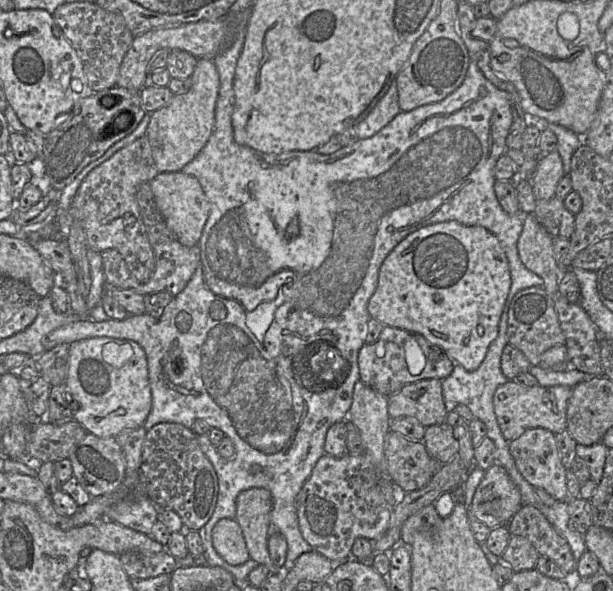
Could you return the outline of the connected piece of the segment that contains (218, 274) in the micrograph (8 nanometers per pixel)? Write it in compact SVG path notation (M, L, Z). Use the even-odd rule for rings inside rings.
M235 28L235 40L233 40L229 47L220 52L213 59L220 80L218 98L215 106L214 128L201 151L181 169L183 174L193 176L198 180L210 204L209 216L198 242L200 260L193 276L185 288L177 296L173 297L172 301L157 315L143 313L141 315L128 315L122 320L114 320L108 318L101 305L97 305L89 311L87 319L79 319L50 332L43 339L44 349L50 350L59 344L71 344L79 340L95 337L110 337L136 342L146 354L152 395L152 407L143 424L144 429L148 431L156 424L164 422L179 423L185 427L191 428L196 421L201 420L211 428L220 429L234 444L234 456L231 459L223 459L217 453L217 448L211 444L209 435L197 437L203 453L215 469L218 481L218 494L215 509L209 521L198 531L203 538L203 555L206 560L206 565L212 566L218 563L226 568L227 564L227 562L219 556L213 546L212 530L215 524L223 518L235 519L236 499L240 492L250 488L265 488L271 493L273 499L273 507L270 513L272 530L282 534L287 542L287 555L282 573L288 573L293 568L296 559L300 555L314 551L302 537L299 528L296 497L304 483L310 477L317 461L325 454L324 445L328 429L334 423L346 421L348 419L348 411L352 404L353 389L355 383L360 379L357 359L359 350L365 344L367 325L370 320L367 310L368 302L377 288L378 275L382 263L396 245L410 233L421 227L446 221L456 221L465 226L484 227L496 236L505 252L509 264L511 286L500 317L498 335L490 344L481 365L474 371L467 371L461 365L455 364L451 374L442 380L444 404L448 412L454 410L459 404L464 404L470 409L475 418L485 423L487 427L487 437L495 444L495 461L506 470L511 480L518 487L522 504L535 506L541 511L552 526L566 538L575 561L578 561L586 551L586 546L584 535L571 530L568 526L570 519L568 500L556 501L552 506L543 504L536 494L535 487L533 487L517 469L515 461L510 453L510 442L504 438L494 412L494 393L499 386L508 381L501 370L501 355L504 347L508 344L507 326L509 305L513 297L519 291L533 286L543 286L543 279L527 269L518 254L517 242L523 228L524 215L510 215L506 213L500 206L494 190L494 184L496 182L494 168L497 160L507 150L506 138L512 125L510 94L500 90L492 84L483 75L476 63L470 61L465 78L457 89L440 102L420 106L411 111L400 111L396 80L394 80L386 94L380 99L371 112L354 126L354 130L359 139L352 145L341 147L335 153L323 155L317 151L291 151L283 154L264 154L249 147L239 145L236 143L233 134L232 113L234 77L244 38L243 30L238 32L237 28ZM252 464L259 464L262 466L261 472L257 474L249 473L249 468Z

